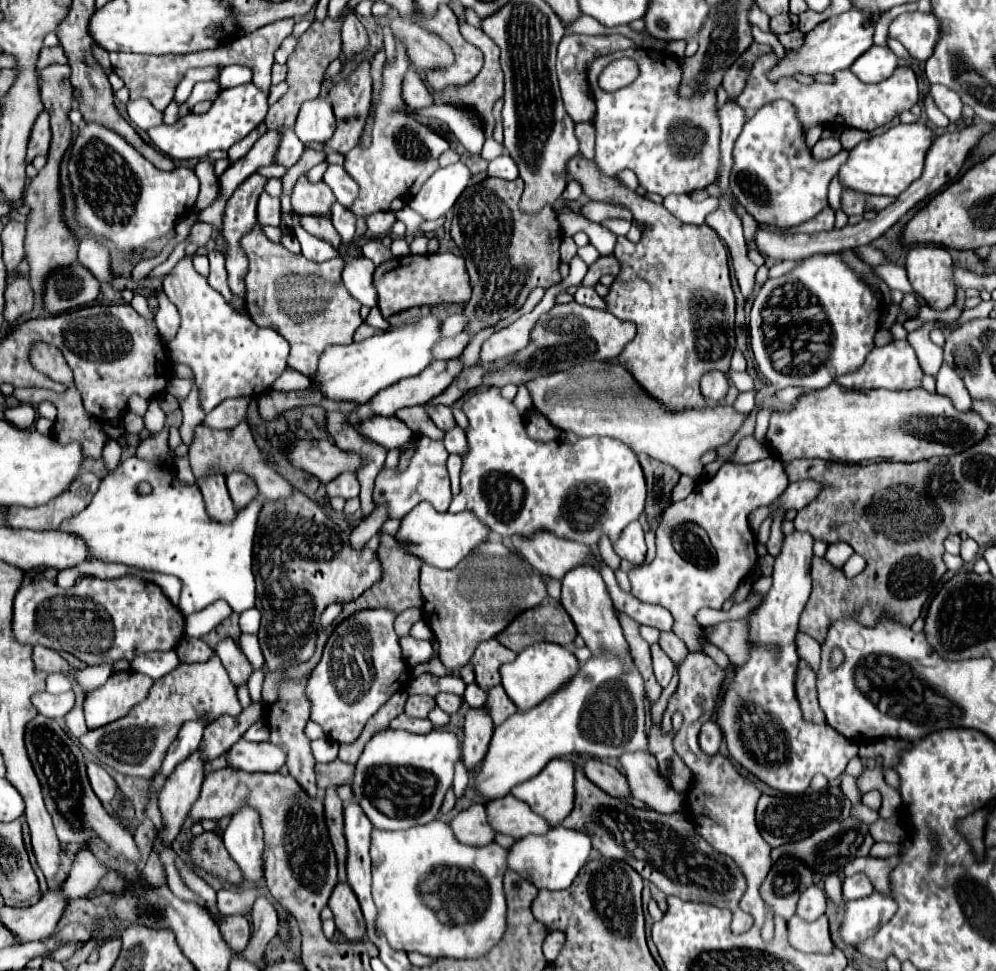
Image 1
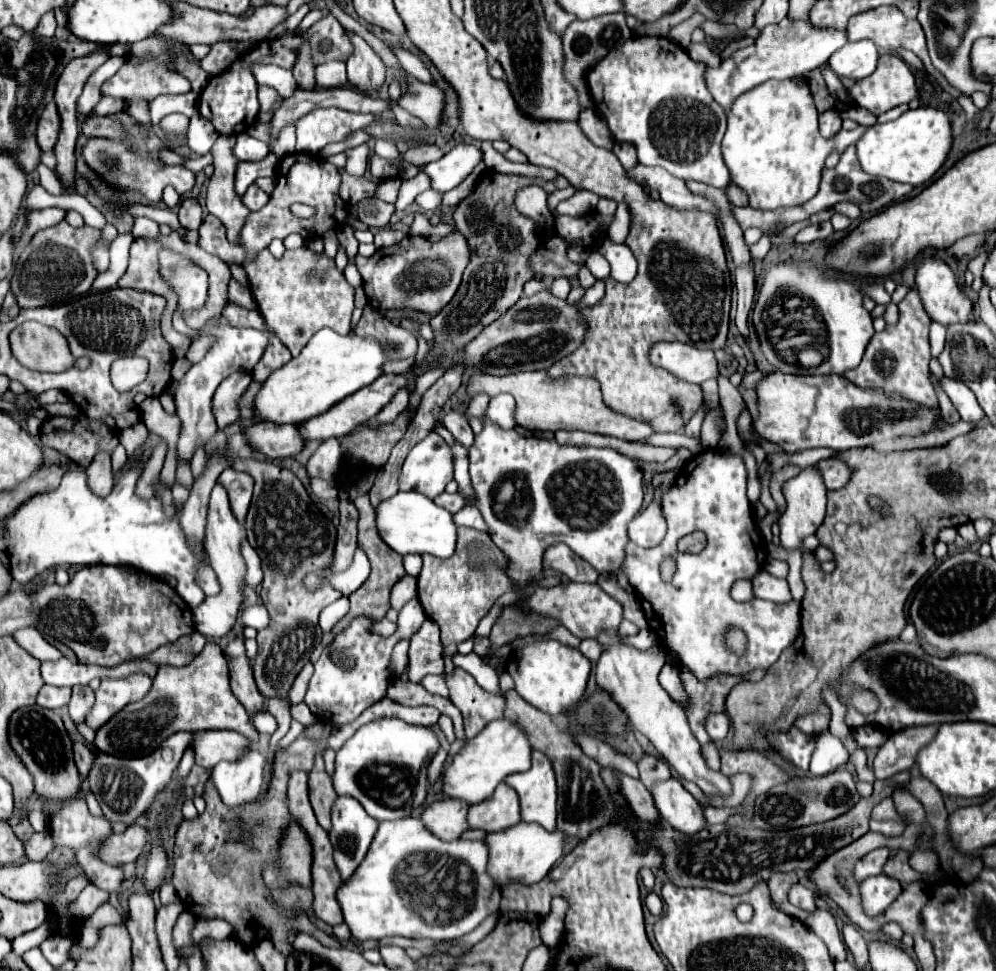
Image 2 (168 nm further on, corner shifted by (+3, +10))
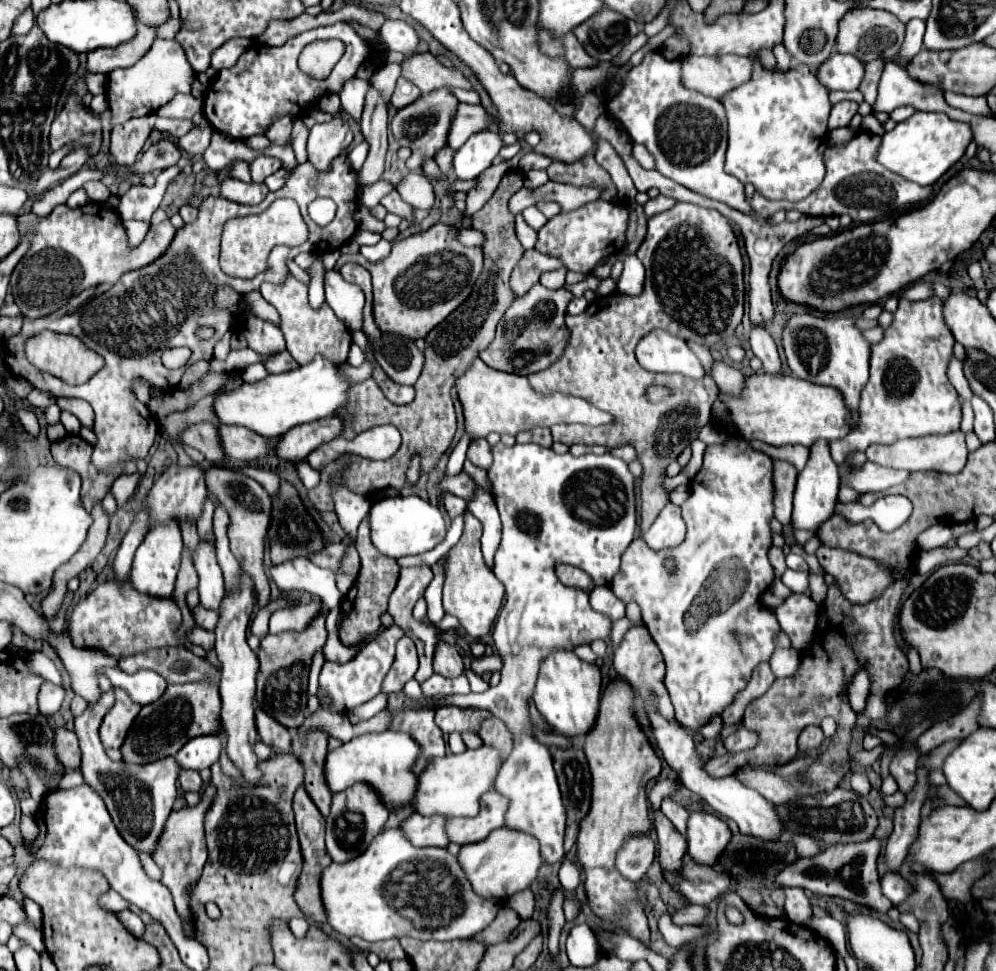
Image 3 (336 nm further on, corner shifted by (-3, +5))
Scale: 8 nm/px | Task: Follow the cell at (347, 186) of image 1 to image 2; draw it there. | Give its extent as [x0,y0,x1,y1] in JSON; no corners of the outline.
[340,169,378,203]

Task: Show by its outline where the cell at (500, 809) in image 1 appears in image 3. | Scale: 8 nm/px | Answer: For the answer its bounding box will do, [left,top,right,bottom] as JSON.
[448,792,508,844]

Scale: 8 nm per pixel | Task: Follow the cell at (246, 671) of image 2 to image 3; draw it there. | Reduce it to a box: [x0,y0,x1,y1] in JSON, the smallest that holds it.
[254,706,292,752]

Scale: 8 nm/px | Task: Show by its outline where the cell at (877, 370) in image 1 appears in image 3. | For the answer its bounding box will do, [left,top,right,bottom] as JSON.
[830,298,960,464]

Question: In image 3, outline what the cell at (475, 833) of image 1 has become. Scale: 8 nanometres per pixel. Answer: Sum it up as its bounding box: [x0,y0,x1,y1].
[402,814,448,846]

